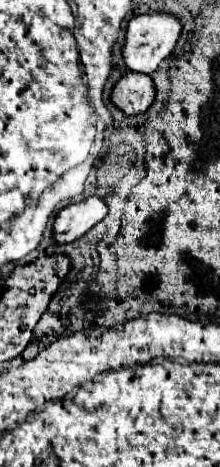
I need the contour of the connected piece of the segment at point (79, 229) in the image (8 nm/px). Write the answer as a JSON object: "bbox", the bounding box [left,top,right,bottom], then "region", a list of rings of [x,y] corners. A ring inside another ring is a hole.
{"bbox":[53,196,107,244],"region":[[[91,196],[83,202],[63,208],[53,222],[53,242],[71,244],[79,240],[87,230],[91,230],[97,222],[101,222],[105,214],[107,204],[97,196]]]}

